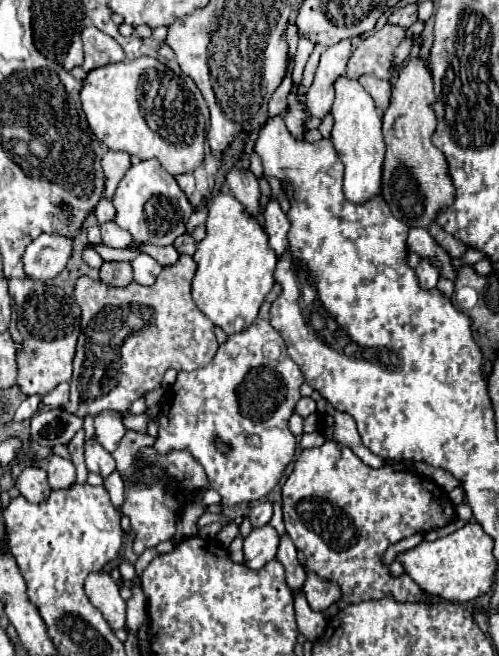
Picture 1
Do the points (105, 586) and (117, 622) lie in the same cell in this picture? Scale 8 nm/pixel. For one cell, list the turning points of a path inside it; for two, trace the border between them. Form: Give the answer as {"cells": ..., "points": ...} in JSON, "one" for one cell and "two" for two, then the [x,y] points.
{"cells":"one","points":[[114,616]]}

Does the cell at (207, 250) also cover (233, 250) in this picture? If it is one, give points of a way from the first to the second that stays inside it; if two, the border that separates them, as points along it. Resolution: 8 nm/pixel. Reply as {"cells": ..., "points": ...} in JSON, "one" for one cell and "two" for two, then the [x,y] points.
{"cells":"one","points":[[212,241]]}

